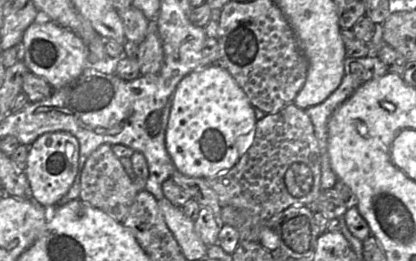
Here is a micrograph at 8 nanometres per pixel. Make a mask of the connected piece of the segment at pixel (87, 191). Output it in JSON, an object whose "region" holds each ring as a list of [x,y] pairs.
{"region":[[[109,144],[100,145],[86,160],[81,175],[81,190],[79,199],[97,208],[117,222],[123,222],[135,199],[137,190],[123,168],[120,159],[116,157]]]}

